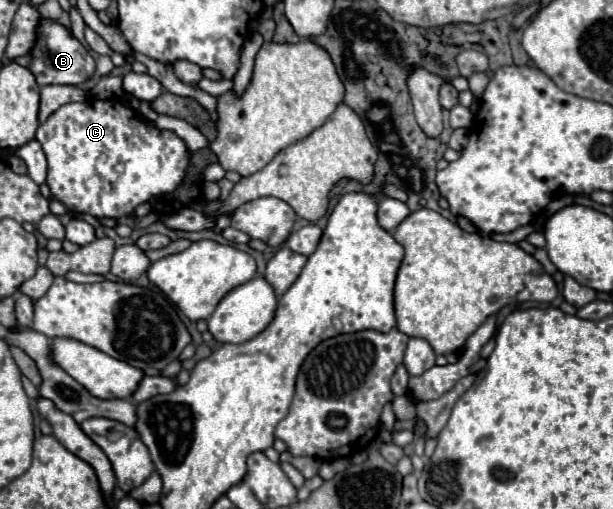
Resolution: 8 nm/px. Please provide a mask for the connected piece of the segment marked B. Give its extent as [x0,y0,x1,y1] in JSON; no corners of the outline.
[28,19,96,87]

